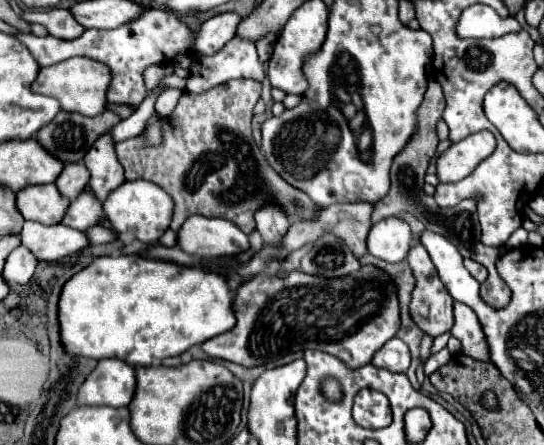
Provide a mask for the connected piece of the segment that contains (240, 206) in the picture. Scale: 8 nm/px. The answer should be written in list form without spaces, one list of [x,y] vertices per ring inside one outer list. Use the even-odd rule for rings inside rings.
[[[233,79],[209,89],[207,93],[183,93],[173,113],[161,121],[163,143],[159,143],[159,147],[147,145],[143,133],[117,143],[117,157],[123,163],[125,177],[129,181],[131,179],[153,181],[173,197],[173,203],[175,203],[173,223],[171,223],[173,231],[179,231],[179,227],[189,215],[203,215],[203,217],[227,219],[235,223],[243,233],[251,233],[255,229],[253,213],[267,201],[275,201],[283,205],[287,215],[293,215],[299,219],[311,219],[317,213],[317,205],[303,191],[285,183],[269,167],[261,149],[255,145],[251,137],[251,117],[259,97],[261,97],[261,83],[253,79]]]

